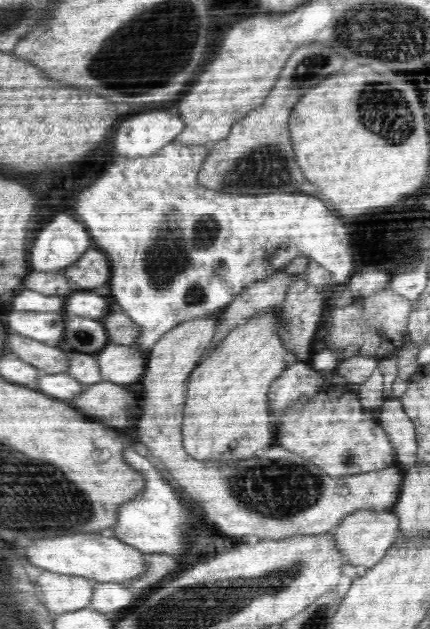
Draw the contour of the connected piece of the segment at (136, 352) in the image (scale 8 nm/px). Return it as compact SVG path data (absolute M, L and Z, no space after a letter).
M113 342L95 354L103 381L114 384L141 382L149 357L139 350L139 346L121 345Z

